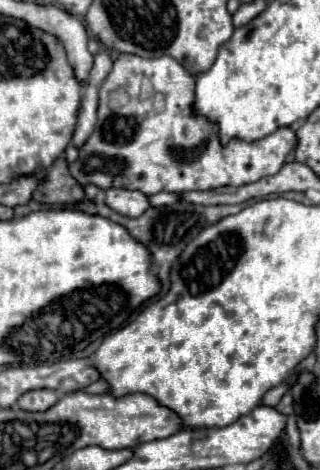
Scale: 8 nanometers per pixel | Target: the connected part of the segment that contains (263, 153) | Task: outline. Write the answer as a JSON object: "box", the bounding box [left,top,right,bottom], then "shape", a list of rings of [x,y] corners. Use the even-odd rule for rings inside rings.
{"box":[70,54,296,196],"shape":[[[120,54],[100,88],[94,132],[80,148],[80,158],[70,164],[72,176],[82,186],[124,186],[150,196],[156,192],[192,192],[250,184],[276,174],[284,166],[296,146],[296,132],[290,126],[278,128],[254,142],[230,140],[224,146],[218,136],[218,124],[194,112],[192,84],[194,76],[170,56],[140,58]]]}

